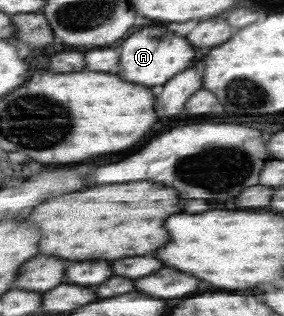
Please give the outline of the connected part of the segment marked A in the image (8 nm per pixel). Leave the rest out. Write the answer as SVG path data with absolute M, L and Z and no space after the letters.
M148 26L136 34L129 34L120 46L120 62L118 62L118 76L126 82L134 82L140 86L162 86L172 76L184 72L194 62L194 48L182 36L168 32L162 26Z

